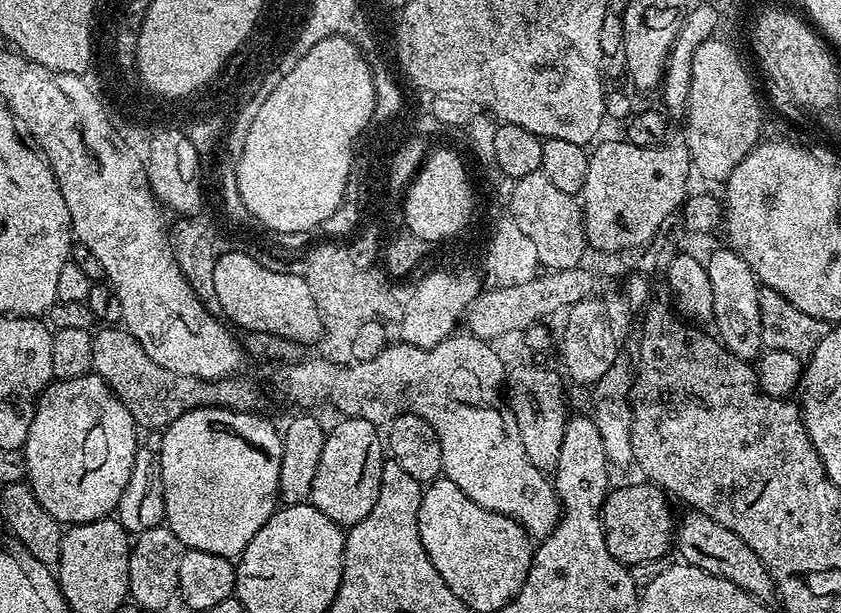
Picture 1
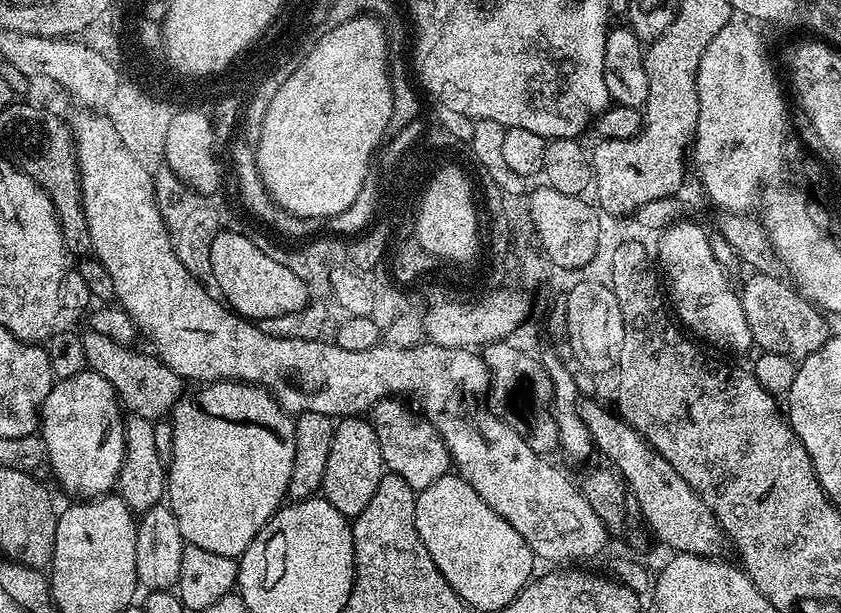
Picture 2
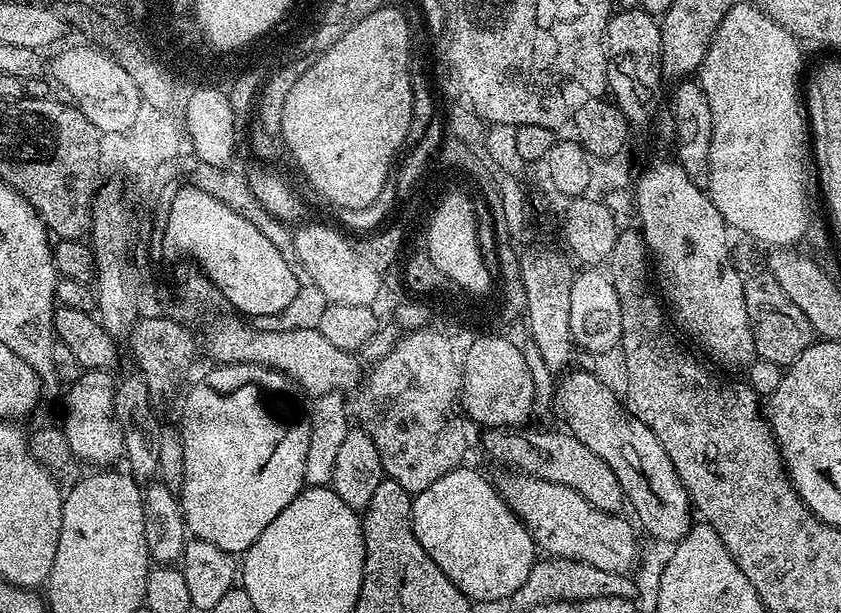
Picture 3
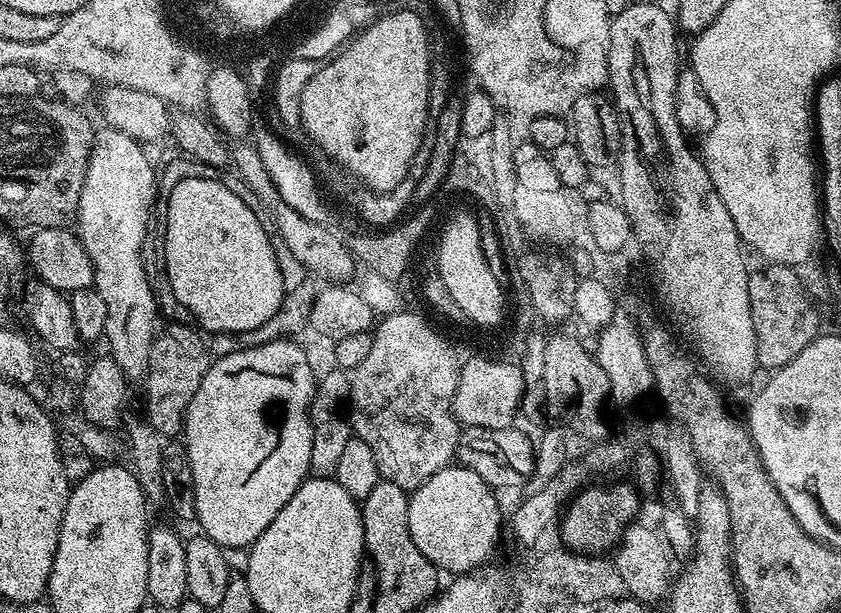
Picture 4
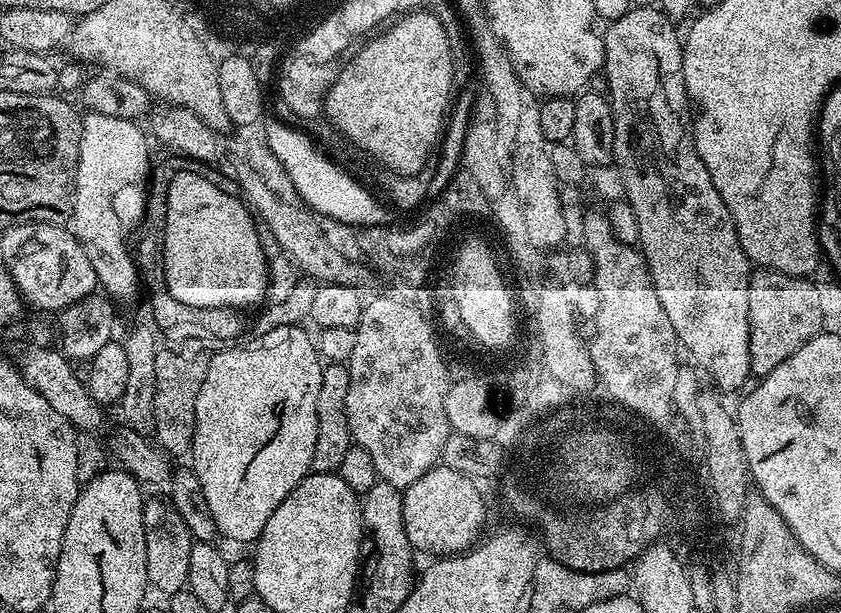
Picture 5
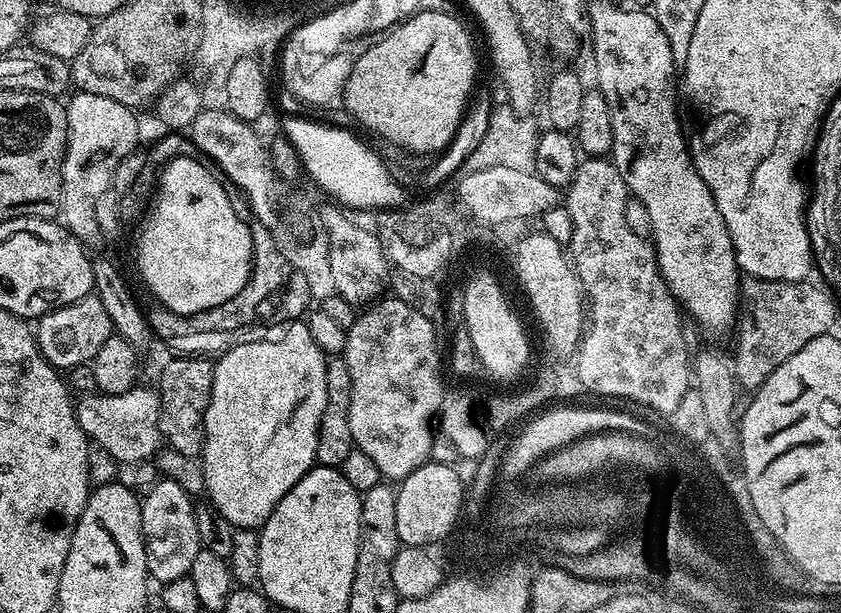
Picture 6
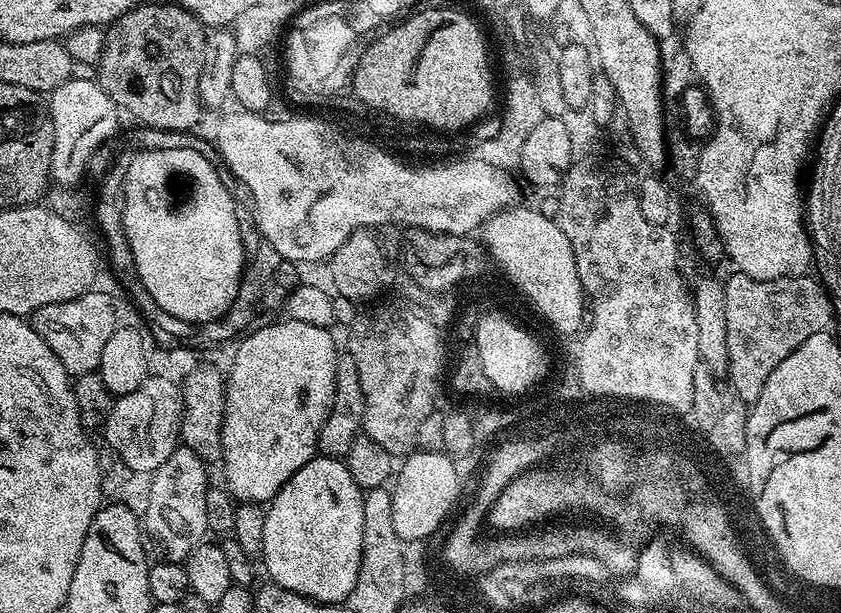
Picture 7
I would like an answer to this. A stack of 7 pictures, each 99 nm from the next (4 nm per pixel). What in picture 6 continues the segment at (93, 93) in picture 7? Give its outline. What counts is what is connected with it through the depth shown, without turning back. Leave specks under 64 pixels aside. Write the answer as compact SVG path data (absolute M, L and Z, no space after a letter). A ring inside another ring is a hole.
M77 91L72 101L67 101L68 114L68 149L64 151L64 165L60 171L60 185L64 191L62 201L62 223L69 232L76 235L81 242L89 242L101 235L95 220L95 202L102 192L112 185L115 167L126 155L138 148L136 139L140 136L140 124L136 121L137 114L131 107L114 98L103 97L101 94L90 94Z

